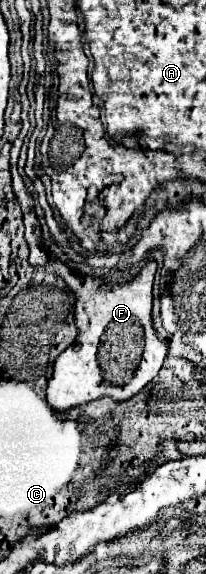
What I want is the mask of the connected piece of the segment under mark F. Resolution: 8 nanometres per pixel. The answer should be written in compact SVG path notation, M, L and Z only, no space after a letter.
M54 260L54 272L64 279L76 295L74 318L78 338L56 358L54 374L48 380L46 398L58 414L64 414L74 406L92 402L100 396L108 396L118 402L136 396L158 374L168 352L168 348L156 338L150 318L152 284L156 274L154 262L148 262L130 284L120 286L102 284L96 278L84 280L71 276L76 273L67 267L63 262Z

